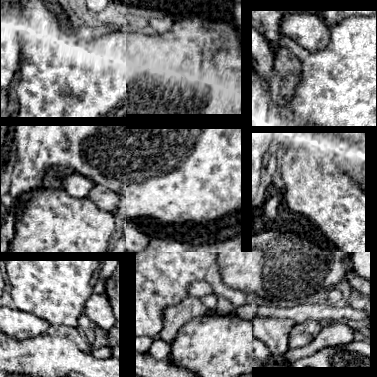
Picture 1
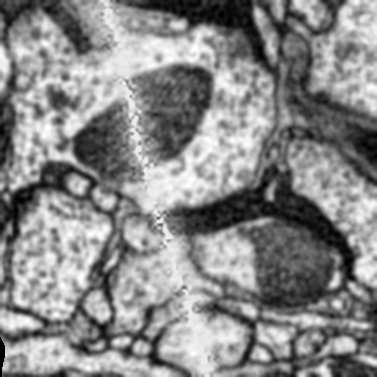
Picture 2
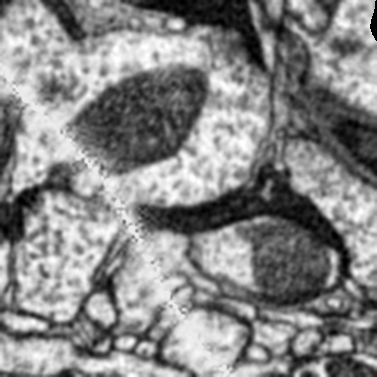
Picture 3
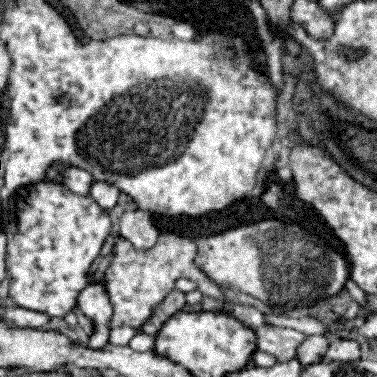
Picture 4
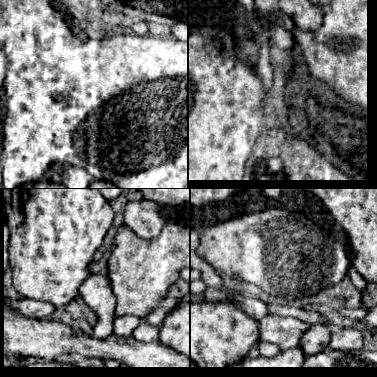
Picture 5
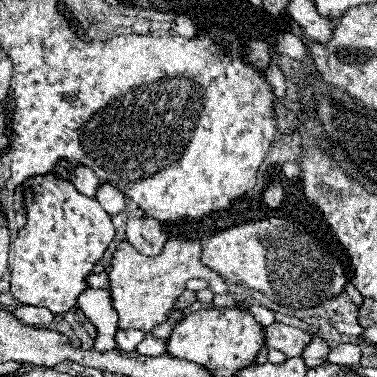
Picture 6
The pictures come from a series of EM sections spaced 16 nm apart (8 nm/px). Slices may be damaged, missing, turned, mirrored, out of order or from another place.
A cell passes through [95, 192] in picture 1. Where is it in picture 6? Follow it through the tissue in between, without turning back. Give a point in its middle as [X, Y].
[110, 198]

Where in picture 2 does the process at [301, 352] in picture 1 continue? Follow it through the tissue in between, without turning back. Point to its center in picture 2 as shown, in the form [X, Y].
[340, 345]

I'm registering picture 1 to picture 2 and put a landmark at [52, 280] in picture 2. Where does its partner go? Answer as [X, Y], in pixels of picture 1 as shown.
[51, 286]

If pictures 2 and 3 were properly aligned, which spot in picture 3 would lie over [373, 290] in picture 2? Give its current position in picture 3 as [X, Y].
[370, 288]

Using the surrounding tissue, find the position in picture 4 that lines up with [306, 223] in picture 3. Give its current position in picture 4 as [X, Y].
[311, 230]

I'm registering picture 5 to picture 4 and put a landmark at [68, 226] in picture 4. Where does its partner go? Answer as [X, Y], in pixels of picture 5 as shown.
[71, 216]

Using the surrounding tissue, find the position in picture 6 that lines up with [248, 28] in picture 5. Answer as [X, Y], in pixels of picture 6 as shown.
[256, 29]

